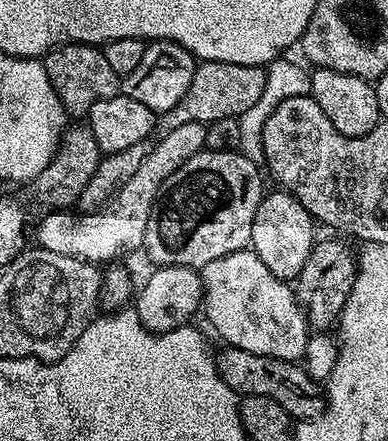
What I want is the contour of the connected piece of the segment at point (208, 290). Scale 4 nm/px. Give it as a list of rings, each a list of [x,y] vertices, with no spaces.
[[[251,248],[238,252],[230,252],[226,256],[218,256],[218,260],[210,260],[210,264],[202,267],[204,279],[203,317],[208,317],[210,325],[216,329],[221,343],[238,348],[242,352],[254,352],[254,356],[271,356],[287,362],[303,359],[304,349],[310,337],[310,327],[302,308],[296,299],[296,291],[285,279],[274,276],[262,260]]]

